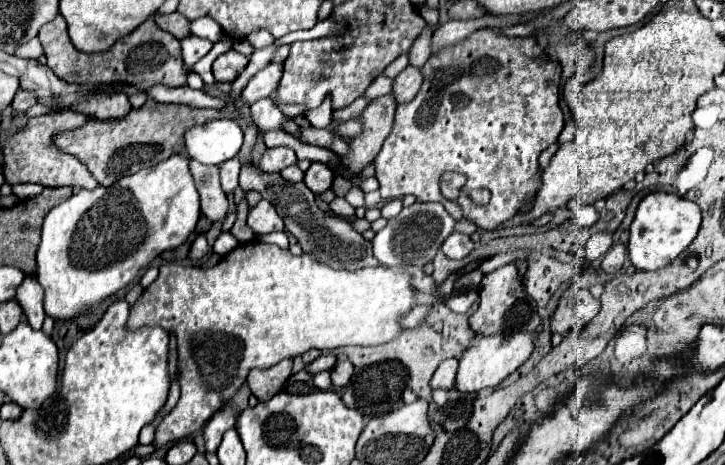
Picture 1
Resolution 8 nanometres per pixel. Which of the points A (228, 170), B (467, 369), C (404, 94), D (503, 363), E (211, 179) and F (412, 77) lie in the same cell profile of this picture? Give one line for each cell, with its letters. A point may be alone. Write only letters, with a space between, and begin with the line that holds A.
A
B D
C F
E

